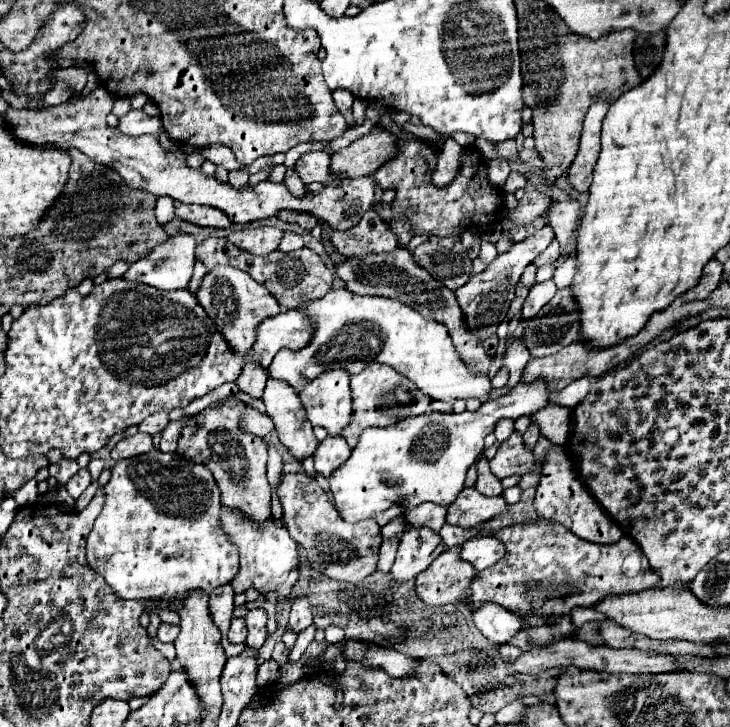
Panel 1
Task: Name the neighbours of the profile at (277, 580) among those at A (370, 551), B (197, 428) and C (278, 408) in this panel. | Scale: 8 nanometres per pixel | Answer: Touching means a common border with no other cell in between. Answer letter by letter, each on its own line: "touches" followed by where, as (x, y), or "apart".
A: touches (289, 533)
B: touches (244, 513)
C: apart

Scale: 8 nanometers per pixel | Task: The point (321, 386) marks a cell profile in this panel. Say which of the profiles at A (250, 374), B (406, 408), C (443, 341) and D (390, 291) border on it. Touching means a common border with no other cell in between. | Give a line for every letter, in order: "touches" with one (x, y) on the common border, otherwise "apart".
A: apart
B: touches (352, 404)
C: touches (326, 371)
D: apart

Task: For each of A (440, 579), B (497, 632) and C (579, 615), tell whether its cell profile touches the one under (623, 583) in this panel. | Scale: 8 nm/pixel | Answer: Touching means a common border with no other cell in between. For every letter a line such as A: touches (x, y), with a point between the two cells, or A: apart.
A: touches (470, 587)
B: touches (496, 604)
C: touches (579, 606)

